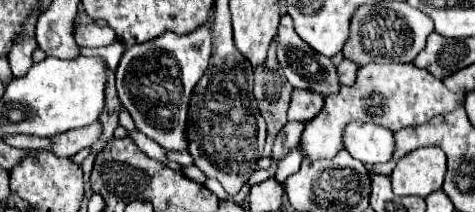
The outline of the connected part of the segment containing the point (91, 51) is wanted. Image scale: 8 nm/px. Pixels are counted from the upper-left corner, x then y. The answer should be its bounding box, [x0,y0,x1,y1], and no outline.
[79,40,125,72]

